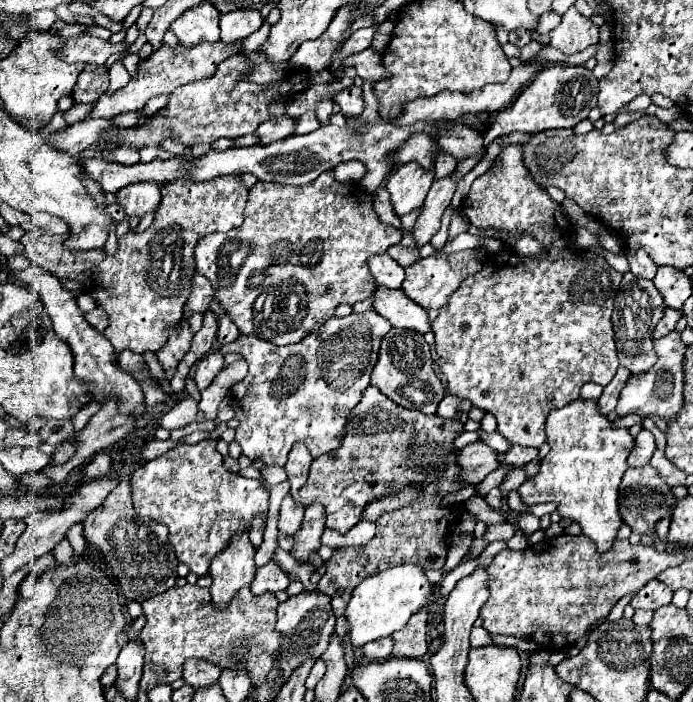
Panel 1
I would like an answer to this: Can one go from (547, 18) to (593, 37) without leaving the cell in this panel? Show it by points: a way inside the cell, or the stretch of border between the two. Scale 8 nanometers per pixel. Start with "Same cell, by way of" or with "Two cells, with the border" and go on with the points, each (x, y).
Two cells, with the border (549, 34), (553, 29), (555, 29), (555, 27), (558, 27), (558, 24), (561, 24), (562, 16)

